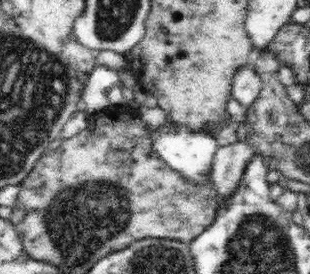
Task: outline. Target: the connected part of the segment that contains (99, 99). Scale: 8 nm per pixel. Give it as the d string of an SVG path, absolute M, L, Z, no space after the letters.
M104 63L94 67L84 86L82 99L86 104L85 112L90 115L97 114L110 106L109 91L120 84L133 89L137 85L137 80L130 70L123 73Z

